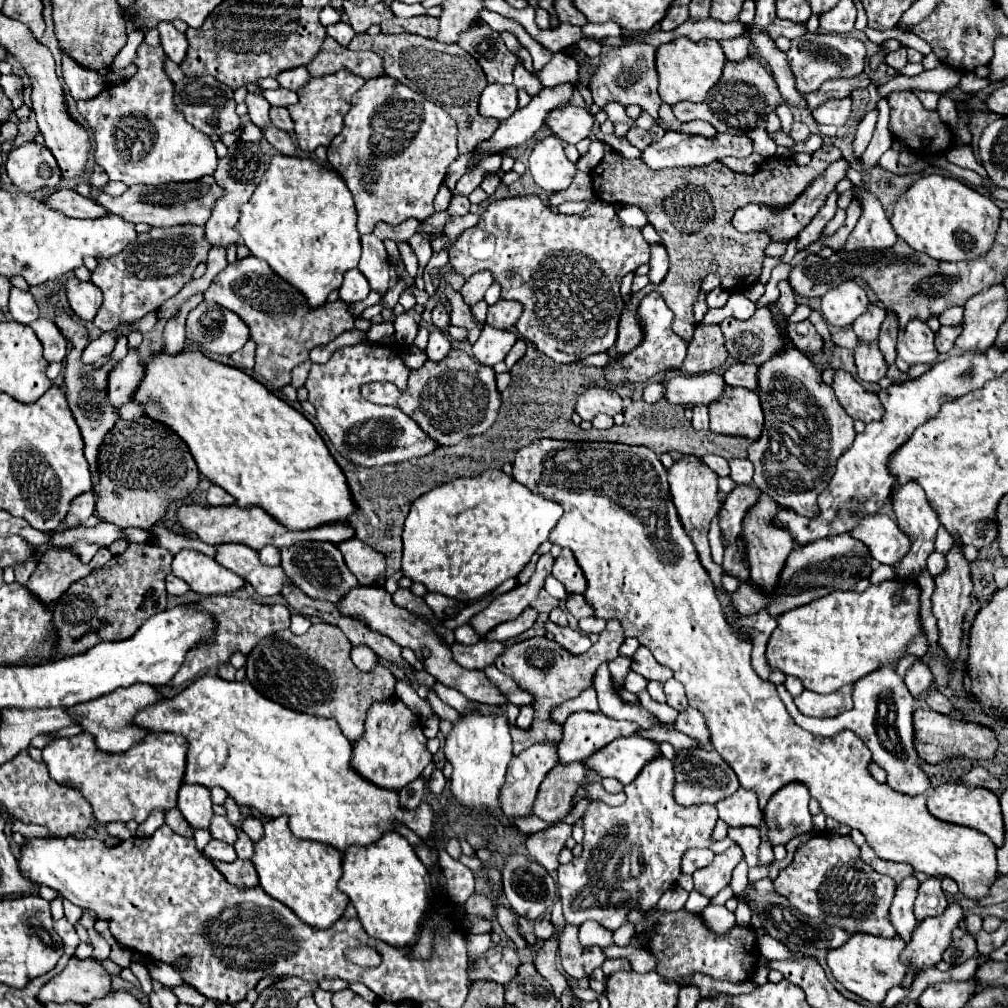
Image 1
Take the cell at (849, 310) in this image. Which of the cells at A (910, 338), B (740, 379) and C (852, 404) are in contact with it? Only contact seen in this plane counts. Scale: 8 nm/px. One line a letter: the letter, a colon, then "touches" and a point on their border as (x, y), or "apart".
A: apart
B: apart
C: apart

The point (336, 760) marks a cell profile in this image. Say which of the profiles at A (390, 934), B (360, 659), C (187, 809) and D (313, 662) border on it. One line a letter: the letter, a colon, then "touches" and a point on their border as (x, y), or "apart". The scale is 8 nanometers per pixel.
A: touches (367, 844)
B: apart
C: touches (196, 783)
D: touches (299, 710)

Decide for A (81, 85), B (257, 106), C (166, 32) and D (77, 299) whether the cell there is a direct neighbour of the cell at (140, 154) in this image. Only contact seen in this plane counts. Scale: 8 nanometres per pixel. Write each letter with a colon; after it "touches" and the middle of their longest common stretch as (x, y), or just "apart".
A: touches (92, 98)
B: apart
C: touches (164, 50)
D: apart

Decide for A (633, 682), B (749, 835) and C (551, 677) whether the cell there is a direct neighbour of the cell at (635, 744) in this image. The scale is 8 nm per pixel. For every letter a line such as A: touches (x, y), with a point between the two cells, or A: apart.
A: apart
B: apart
C: apart

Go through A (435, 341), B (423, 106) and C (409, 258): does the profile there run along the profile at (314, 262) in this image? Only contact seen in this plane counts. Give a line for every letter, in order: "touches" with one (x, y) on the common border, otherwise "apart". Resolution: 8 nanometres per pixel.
A: apart
B: touches (350, 194)
C: apart

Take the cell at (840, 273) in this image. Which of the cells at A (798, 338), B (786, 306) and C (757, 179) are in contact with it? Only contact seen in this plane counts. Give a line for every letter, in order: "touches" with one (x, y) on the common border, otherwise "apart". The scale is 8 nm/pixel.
A: apart
B: touches (790, 287)
C: apart

